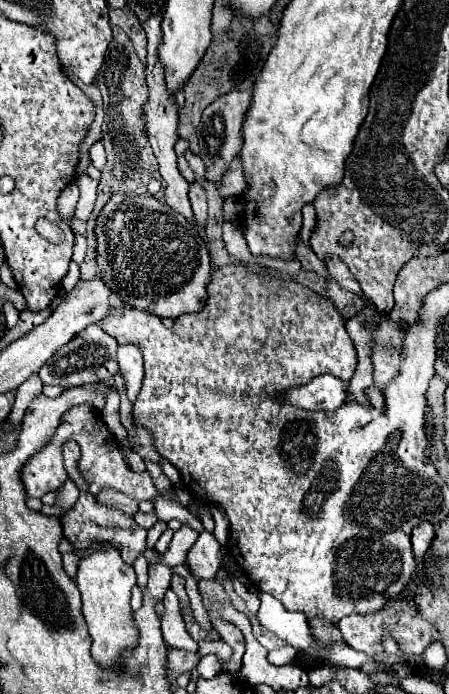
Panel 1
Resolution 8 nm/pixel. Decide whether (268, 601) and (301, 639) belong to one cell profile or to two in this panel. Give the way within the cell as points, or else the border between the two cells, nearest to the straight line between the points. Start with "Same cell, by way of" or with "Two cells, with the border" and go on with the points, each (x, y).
Same cell, by way of (283, 622)

